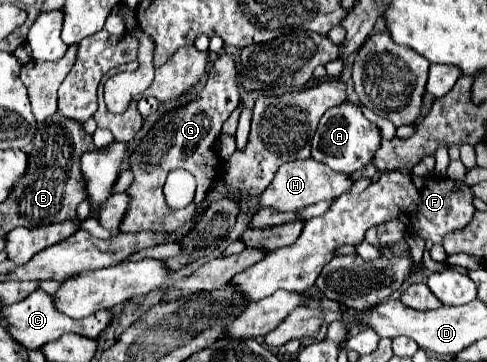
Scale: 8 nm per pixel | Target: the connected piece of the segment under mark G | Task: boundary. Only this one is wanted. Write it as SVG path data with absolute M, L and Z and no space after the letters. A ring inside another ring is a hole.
M221 54L209 70L209 80L199 94L199 98L183 108L171 110L165 114L155 128L143 138L141 146L131 154L131 170L135 174L135 182L131 184L131 212L127 214L127 220L121 224L121 232L127 230L143 230L151 228L153 232L167 230L173 232L181 226L185 226L197 206L205 200L205 194L213 182L213 178L221 172L221 160L215 152L215 140L219 138L223 122L231 116L231 112L239 106L239 90L237 90L237 68L229 54ZM185 168L189 170L197 180L197 192L195 202L189 204L183 210L171 210L163 198L163 184L169 174L169 170Z

